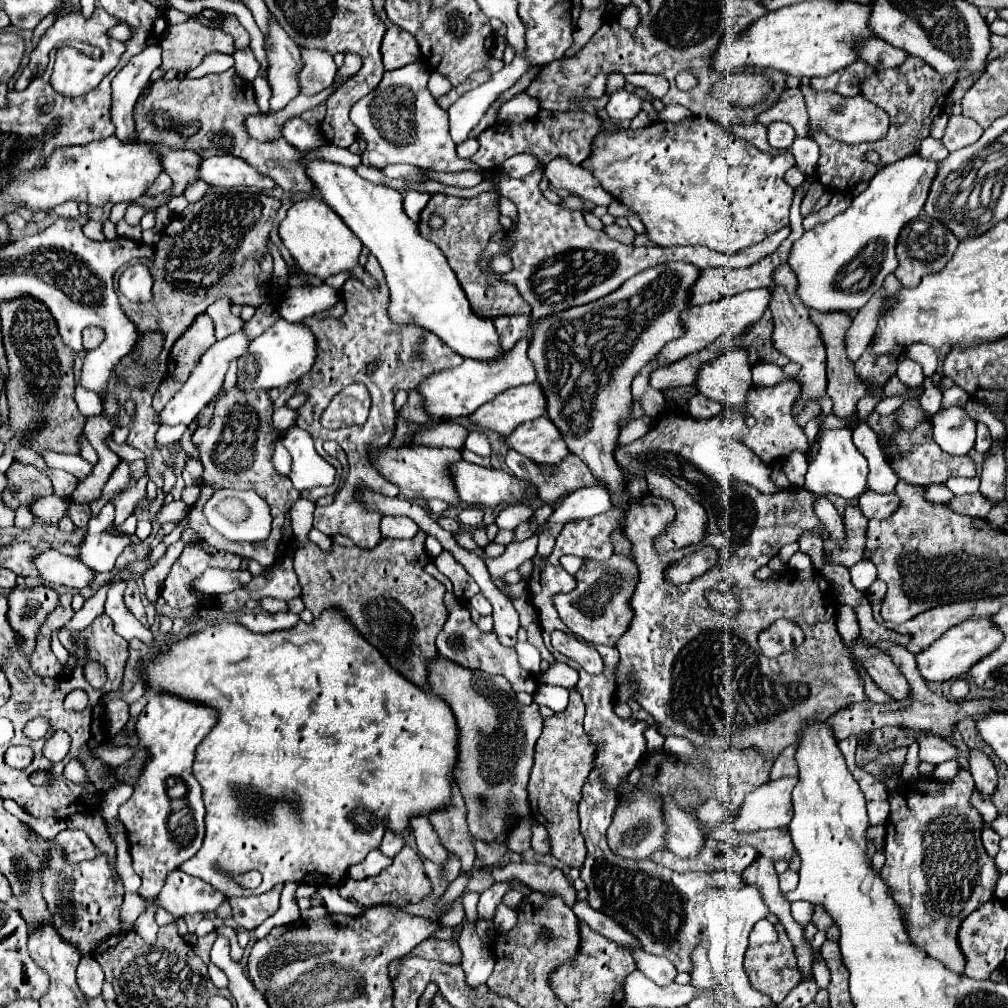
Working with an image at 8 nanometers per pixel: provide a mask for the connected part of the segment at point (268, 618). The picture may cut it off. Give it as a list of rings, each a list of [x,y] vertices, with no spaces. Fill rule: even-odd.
[[[291,611],[283,613],[243,613],[237,617],[241,625],[245,625],[253,633],[271,633],[271,631],[281,631],[281,629],[291,629],[299,623],[299,615]]]

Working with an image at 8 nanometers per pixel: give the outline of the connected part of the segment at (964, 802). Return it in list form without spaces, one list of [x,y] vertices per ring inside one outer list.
[[[959,769],[959,773],[949,781],[937,779],[911,779],[909,785],[901,785],[889,793],[887,801],[891,805],[891,813],[885,823],[885,865],[881,869],[881,879],[889,885],[893,899],[903,911],[903,923],[911,943],[925,951],[929,957],[941,961],[947,969],[955,973],[965,971],[965,955],[959,947],[959,927],[961,921],[969,913],[973,913],[981,903],[989,901],[995,893],[995,883],[999,879],[997,867],[993,859],[987,857],[981,843],[981,815],[969,803],[973,793],[973,777],[967,769]]]

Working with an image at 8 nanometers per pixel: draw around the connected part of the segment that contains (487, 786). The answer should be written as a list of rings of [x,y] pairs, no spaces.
[[[445,657],[429,661],[427,673],[427,685],[449,703],[457,719],[459,763],[455,779],[467,805],[469,831],[481,841],[503,841],[509,817],[529,815],[527,781],[533,767],[533,745],[543,727],[539,705],[521,705],[505,677],[465,669]]]

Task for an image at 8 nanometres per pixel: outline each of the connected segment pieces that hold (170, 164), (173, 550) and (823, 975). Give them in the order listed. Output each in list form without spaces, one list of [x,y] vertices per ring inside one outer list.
[[[155,145],[155,149],[163,153],[161,157],[163,157],[165,171],[173,179],[173,195],[181,195],[191,181],[199,179],[199,167],[201,167],[203,159],[197,157],[197,153],[183,151],[183,149],[177,149],[177,151],[163,149],[159,145]]]
[[[179,539],[170,545],[163,557],[154,566],[149,567],[143,574],[143,582],[146,588],[146,597],[149,602],[156,607],[156,602],[160,596],[165,578],[167,577],[172,565],[181,555],[185,544]]]
[[[813,959],[813,977],[819,985],[819,989],[827,989],[829,987],[829,969],[825,965],[823,959]]]

